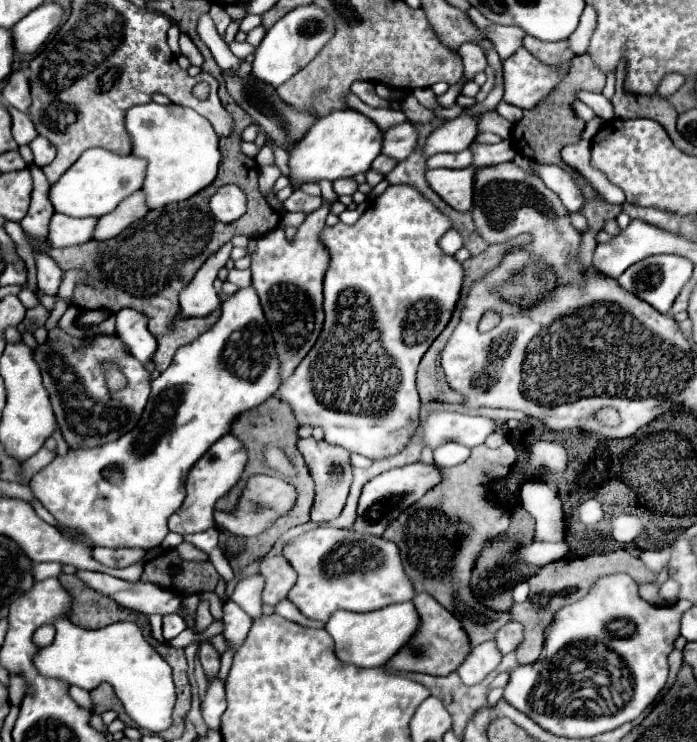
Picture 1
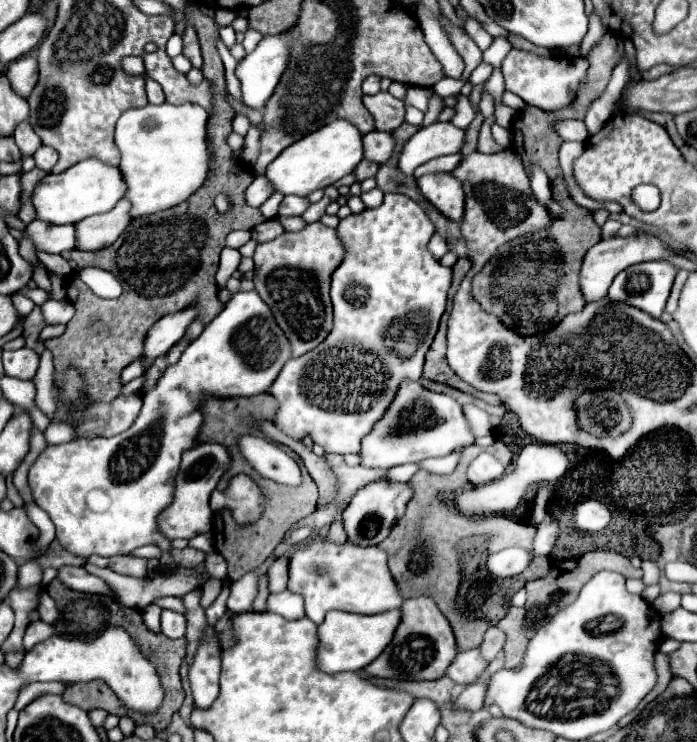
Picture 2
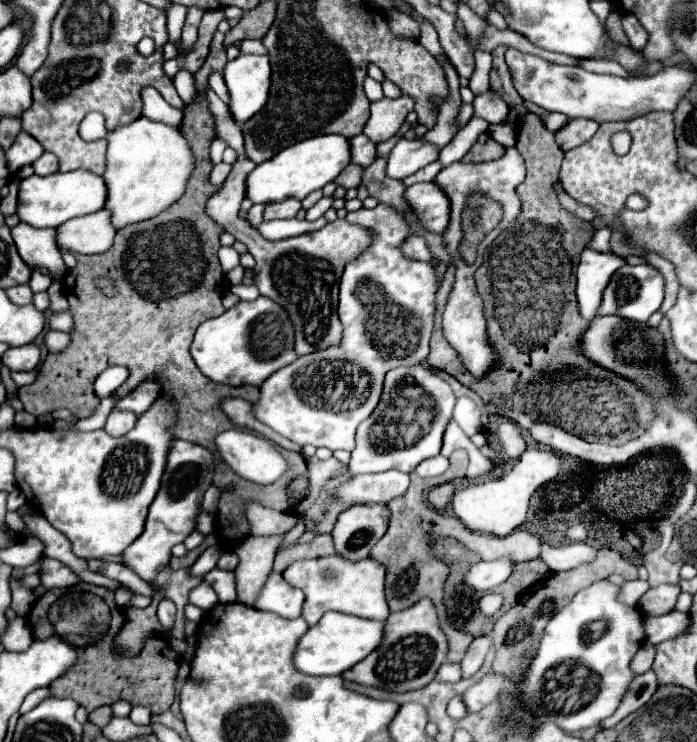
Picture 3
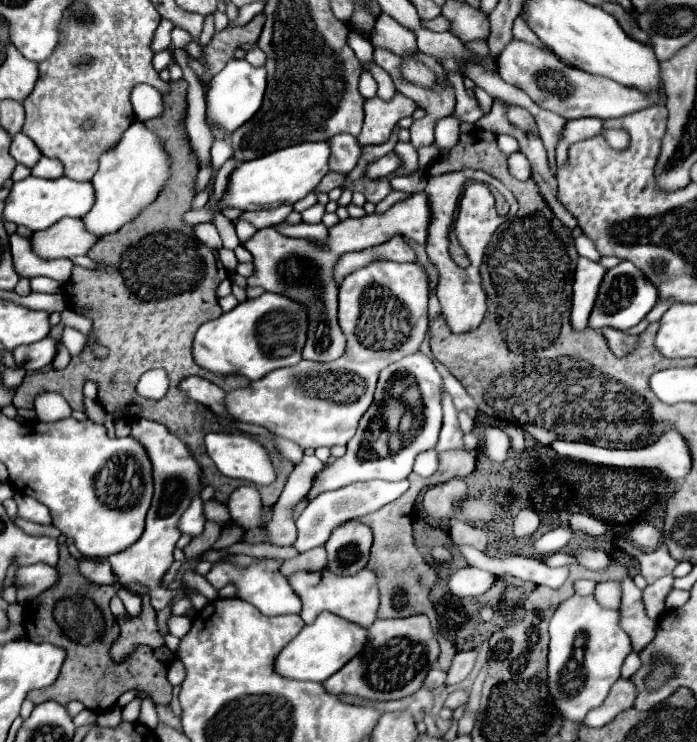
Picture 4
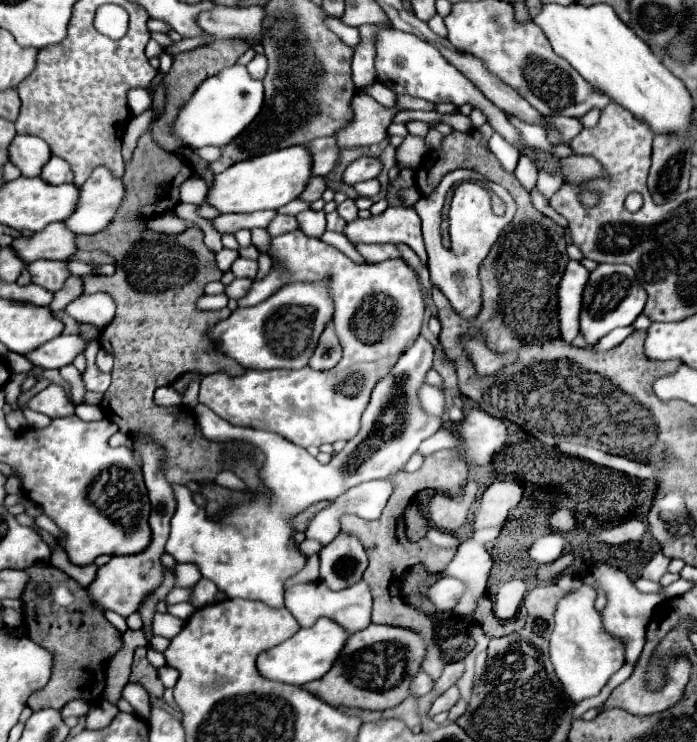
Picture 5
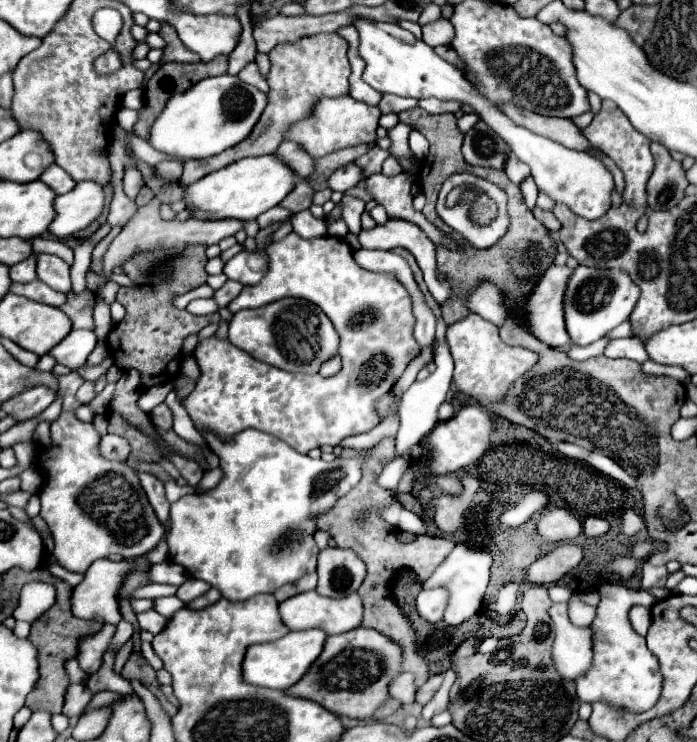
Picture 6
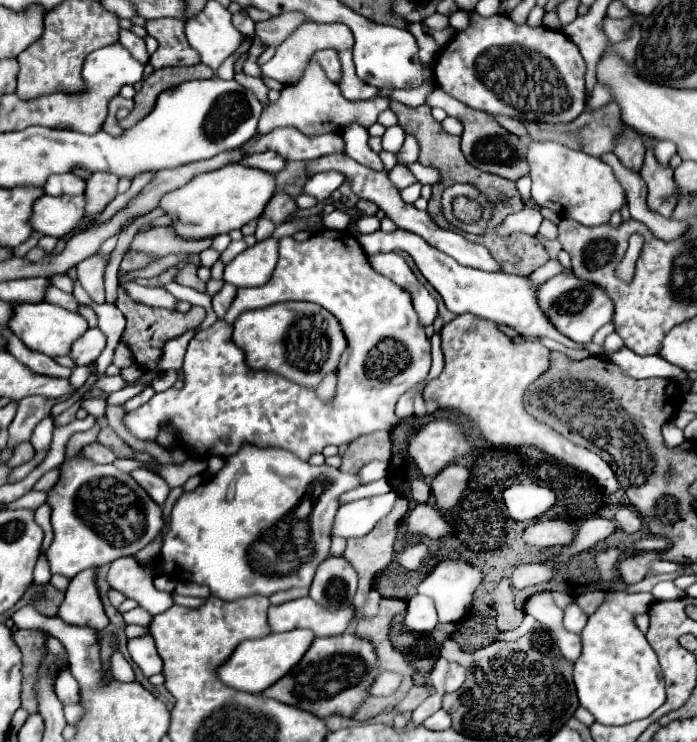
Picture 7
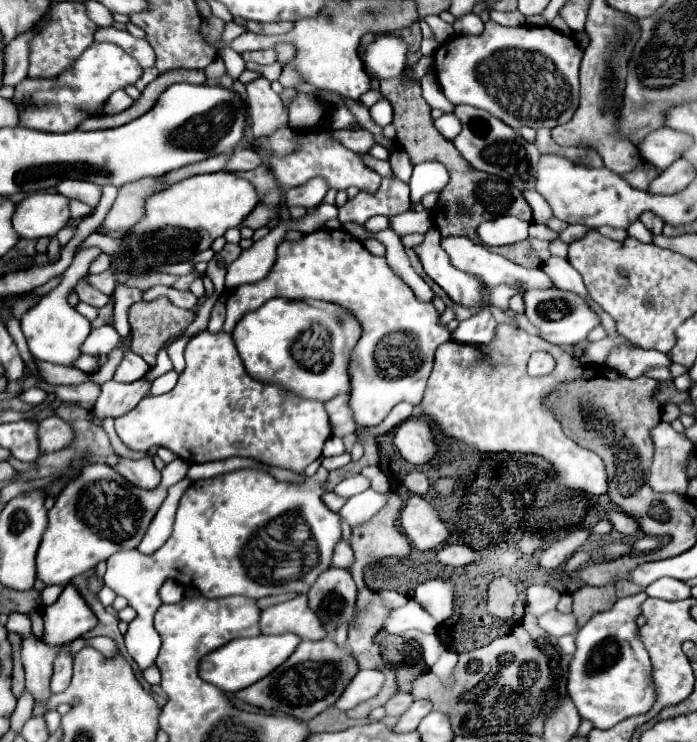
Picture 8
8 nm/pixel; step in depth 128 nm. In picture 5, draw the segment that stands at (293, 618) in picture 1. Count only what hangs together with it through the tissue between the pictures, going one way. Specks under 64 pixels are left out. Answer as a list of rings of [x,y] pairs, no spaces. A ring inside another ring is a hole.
[[[420,336],[416,344],[398,358],[390,374],[376,384],[372,400],[362,414],[360,432],[346,444],[346,450],[334,454],[328,464],[320,464],[304,448],[288,442],[280,434],[234,426],[216,416],[208,406],[198,404],[194,410],[202,434],[208,440],[244,440],[254,450],[262,452],[264,462],[260,466],[260,478],[272,494],[256,494],[254,502],[246,502],[218,520],[208,520],[204,508],[194,504],[192,490],[186,486],[174,486],[178,508],[172,518],[172,532],[166,544],[168,554],[172,554],[178,562],[198,564],[202,576],[212,580],[228,598],[260,600],[266,606],[282,608],[284,582],[306,564],[306,556],[302,556],[298,552],[298,544],[292,542],[294,530],[288,520],[318,500],[334,500],[356,484],[374,478],[390,478],[392,474],[404,470],[408,458],[418,450],[420,442],[436,434],[444,424],[442,418],[428,416],[418,402],[418,390],[426,382],[426,374],[430,370],[432,346]],[[400,394],[406,396],[404,408],[394,404]],[[384,414],[392,414],[392,420],[386,422]]]

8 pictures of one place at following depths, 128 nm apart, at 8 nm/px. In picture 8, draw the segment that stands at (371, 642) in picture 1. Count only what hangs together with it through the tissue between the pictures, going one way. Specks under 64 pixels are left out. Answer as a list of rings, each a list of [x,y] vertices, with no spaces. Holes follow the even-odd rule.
[[[280,634],[280,636],[256,636],[256,638],[236,638],[228,642],[226,646],[218,648],[216,652],[204,656],[200,662],[200,678],[218,686],[220,690],[228,694],[236,694],[250,684],[256,684],[264,676],[268,676],[272,670],[276,670],[280,664],[284,664],[296,646],[302,642],[300,636],[294,634]]]

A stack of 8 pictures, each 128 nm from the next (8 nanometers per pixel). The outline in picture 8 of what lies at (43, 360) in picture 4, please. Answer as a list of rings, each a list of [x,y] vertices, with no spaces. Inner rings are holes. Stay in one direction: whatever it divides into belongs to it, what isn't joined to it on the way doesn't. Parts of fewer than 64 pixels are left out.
[[[100,326],[90,332],[90,336],[86,338],[80,350],[82,354],[102,356],[102,354],[108,354],[112,348],[116,348],[118,342],[120,342],[120,336],[112,326]]]

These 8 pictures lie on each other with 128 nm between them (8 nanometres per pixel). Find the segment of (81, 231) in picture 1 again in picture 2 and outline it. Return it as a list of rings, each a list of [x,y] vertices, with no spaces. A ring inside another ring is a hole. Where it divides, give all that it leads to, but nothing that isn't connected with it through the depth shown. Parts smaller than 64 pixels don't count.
[[[34,220],[28,224],[26,234],[34,240],[36,250],[44,250],[50,254],[60,254],[64,250],[76,248],[76,226],[74,224],[50,224],[42,220]]]

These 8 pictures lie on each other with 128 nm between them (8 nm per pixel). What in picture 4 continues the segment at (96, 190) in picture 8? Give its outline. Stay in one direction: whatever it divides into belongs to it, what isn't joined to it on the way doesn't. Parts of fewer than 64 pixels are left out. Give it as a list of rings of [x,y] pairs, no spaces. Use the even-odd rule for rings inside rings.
[[[42,156],[38,160],[38,164],[32,168],[32,176],[38,176],[38,178],[50,178],[52,180],[52,178],[58,178],[62,174],[64,174],[64,168],[62,168],[60,160],[56,160],[56,158]]]

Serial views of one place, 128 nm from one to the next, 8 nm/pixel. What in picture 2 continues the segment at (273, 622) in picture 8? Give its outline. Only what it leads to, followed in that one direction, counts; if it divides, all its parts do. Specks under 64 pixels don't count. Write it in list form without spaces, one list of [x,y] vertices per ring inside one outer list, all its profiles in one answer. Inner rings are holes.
[[[328,526],[320,528],[310,538],[310,546],[300,548],[290,556],[288,590],[304,598],[306,616],[314,624],[322,624],[328,610],[372,615],[402,606],[404,598],[388,570],[386,550],[380,546],[358,546],[352,542],[334,544],[324,538],[326,534]]]

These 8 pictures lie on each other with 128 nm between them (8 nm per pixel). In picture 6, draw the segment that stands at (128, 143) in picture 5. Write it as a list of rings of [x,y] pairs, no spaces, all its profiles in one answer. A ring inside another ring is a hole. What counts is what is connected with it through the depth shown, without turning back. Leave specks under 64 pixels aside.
[[[128,166],[128,168],[124,168],[124,170],[126,170],[126,172],[124,172],[124,192],[126,192],[126,196],[136,198],[138,192],[140,192],[140,188],[144,186],[142,174],[140,174],[134,166]]]

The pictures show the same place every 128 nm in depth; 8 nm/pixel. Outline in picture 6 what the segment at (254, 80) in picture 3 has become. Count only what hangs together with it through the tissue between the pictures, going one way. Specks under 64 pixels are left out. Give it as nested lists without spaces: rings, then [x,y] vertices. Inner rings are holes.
[[[222,74],[204,78],[188,88],[188,92],[172,96],[162,116],[158,116],[158,120],[152,124],[148,142],[160,152],[184,160],[216,156],[218,152],[236,146],[240,140],[244,140],[244,136],[248,136],[248,132],[252,132],[266,104],[266,94],[248,86],[238,76]]]

